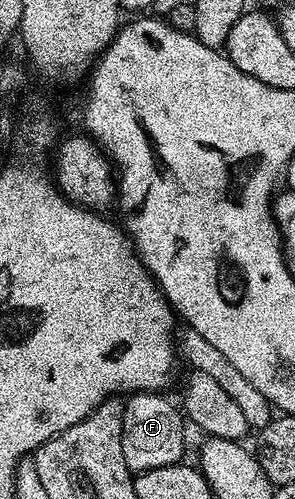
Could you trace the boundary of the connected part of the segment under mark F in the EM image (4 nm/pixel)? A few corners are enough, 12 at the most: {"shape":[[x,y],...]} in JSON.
{"shape":[[159,392],[126,397],[132,474],[184,459],[185,416]]}

